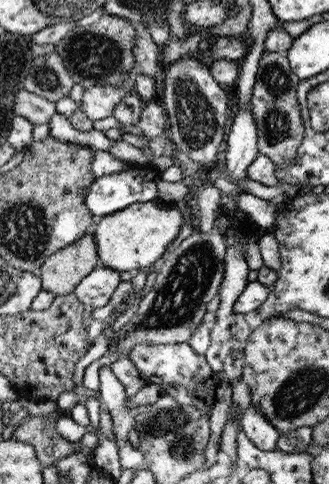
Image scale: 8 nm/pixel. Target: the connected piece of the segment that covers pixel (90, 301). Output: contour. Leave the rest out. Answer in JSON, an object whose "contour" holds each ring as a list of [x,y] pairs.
{"contour":[[[98,265],[76,285],[74,296],[84,305],[103,307],[120,281],[120,272]]]}

